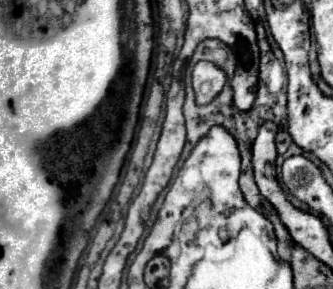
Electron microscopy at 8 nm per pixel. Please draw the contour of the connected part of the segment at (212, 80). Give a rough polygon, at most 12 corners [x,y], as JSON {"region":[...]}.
{"region":[[198,62],[192,88],[198,105],[210,103],[226,84],[226,72]]}

